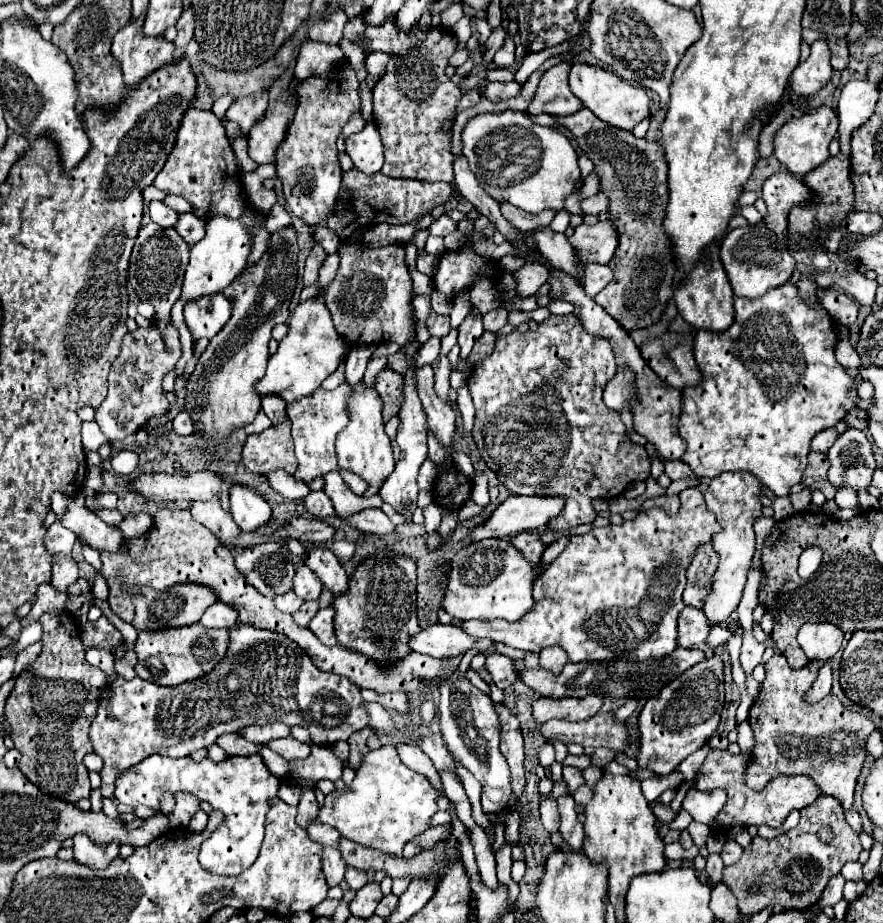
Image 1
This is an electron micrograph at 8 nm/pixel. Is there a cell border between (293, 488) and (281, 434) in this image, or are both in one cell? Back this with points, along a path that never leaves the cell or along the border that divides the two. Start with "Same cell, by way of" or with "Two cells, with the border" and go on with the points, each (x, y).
Two cells, with the border (265, 475), (269, 472), (272, 472), (273, 470), (278, 469), (283, 469), (284, 471), (289, 472), (289, 474), (294, 474)

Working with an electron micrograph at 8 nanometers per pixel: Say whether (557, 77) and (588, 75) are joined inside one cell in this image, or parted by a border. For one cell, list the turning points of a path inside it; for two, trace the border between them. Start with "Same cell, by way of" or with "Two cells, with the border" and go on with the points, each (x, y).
Two cells, with the border (572, 65), (568, 77), (569, 88), (581, 100), (584, 107)

